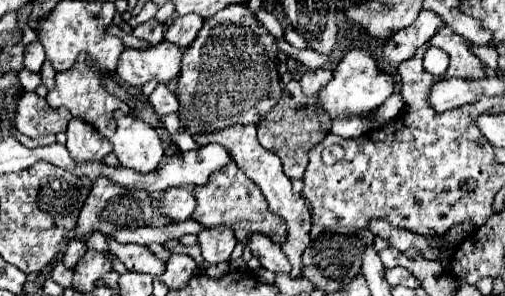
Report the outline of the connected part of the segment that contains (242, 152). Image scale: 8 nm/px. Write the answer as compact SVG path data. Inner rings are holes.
M235 125L229 127L225 131L219 133L211 133L211 135L195 135L195 141L199 145L207 145L207 143L219 143L223 147L227 147L227 151L231 153L231 157L235 159L235 163L239 165L239 169L245 171L247 177L251 177L257 187L261 189L261 193L265 195L269 209L277 215L281 215L287 221L287 241L281 245L285 257L289 259L289 263L293 265L293 271L289 273L291 279L299 279L301 277L301 253L305 251L307 243L309 243L309 229L311 229L311 213L307 209L307 203L303 199L303 195L293 193L291 189L291 179L283 173L281 169L281 159L277 155L273 155L271 151L267 151L265 147L261 147L259 139L257 139L257 127L255 125Z

